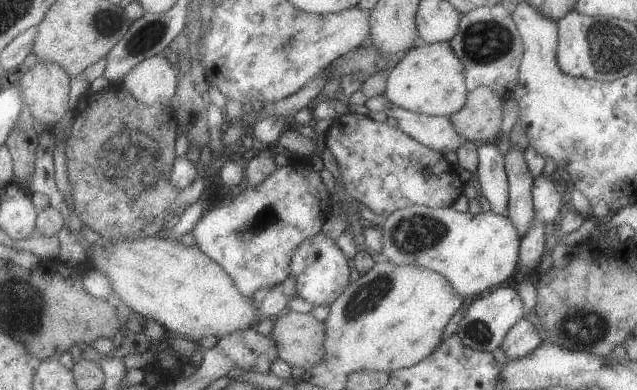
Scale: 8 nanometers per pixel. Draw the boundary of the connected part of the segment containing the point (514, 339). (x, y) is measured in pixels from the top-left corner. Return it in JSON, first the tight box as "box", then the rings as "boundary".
{"box":[500,317,542,360],"boundary":[[[523,317],[506,332],[500,347],[509,360],[518,360],[532,354],[542,342],[535,326]]]}

